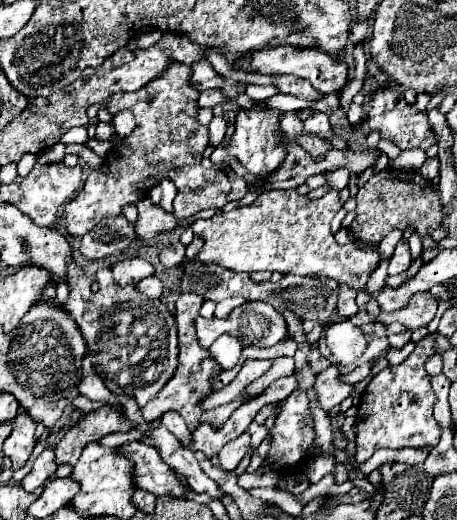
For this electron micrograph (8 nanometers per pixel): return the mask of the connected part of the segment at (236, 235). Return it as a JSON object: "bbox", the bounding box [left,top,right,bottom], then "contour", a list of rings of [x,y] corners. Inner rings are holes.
{"bbox":[191,190,379,292],"contour":[[[269,190],[259,194],[251,206],[237,206],[231,212],[195,220],[191,228],[205,238],[195,262],[219,264],[235,272],[281,272],[297,276],[327,276],[339,284],[347,284],[361,292],[367,286],[369,274],[379,264],[377,250],[363,250],[359,242],[339,246],[329,230],[333,216],[343,208],[339,192],[329,192],[319,200],[309,200],[295,190]]]}

